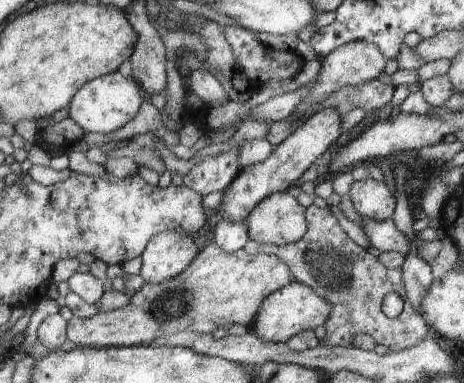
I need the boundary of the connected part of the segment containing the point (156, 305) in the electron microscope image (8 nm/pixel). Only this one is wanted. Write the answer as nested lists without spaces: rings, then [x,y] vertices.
[[[212,243],[197,254],[197,258],[178,277],[170,281],[152,284],[146,282],[130,298],[130,302],[122,308],[117,308],[108,312],[100,312],[92,318],[79,318],[74,316],[67,322],[67,341],[72,345],[82,348],[92,348],[92,346],[149,346],[150,342],[156,338],[166,335],[174,336],[184,331],[192,331],[198,334],[211,334],[217,328],[229,328],[233,324],[243,324],[249,329],[257,320],[258,313],[261,312],[261,304],[270,294],[276,290],[289,285],[295,278],[293,272],[286,262],[272,254],[258,253],[248,254],[244,248],[236,252],[224,252],[218,248],[218,244]]]

